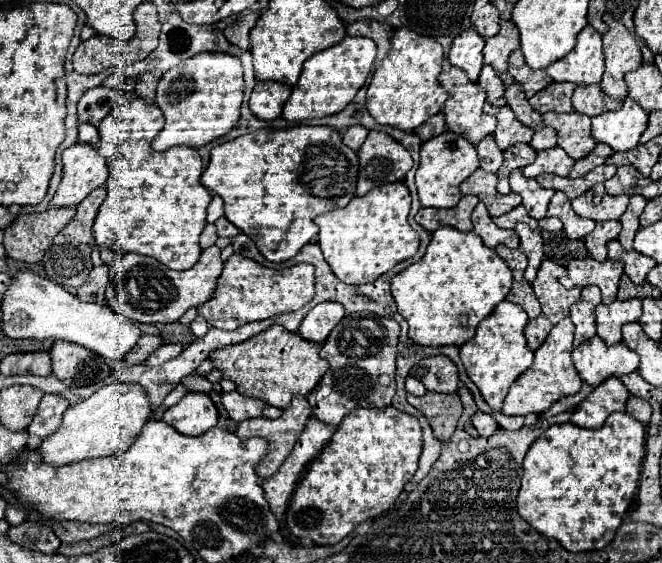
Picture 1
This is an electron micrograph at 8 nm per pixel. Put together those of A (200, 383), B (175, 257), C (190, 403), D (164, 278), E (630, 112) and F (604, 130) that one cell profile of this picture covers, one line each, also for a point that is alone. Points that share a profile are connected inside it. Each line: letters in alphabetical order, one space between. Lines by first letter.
A
B
C
D
E F

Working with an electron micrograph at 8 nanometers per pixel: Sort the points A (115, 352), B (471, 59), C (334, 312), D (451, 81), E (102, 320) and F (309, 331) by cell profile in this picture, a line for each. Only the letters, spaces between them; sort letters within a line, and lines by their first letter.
A E
B
C F
D

